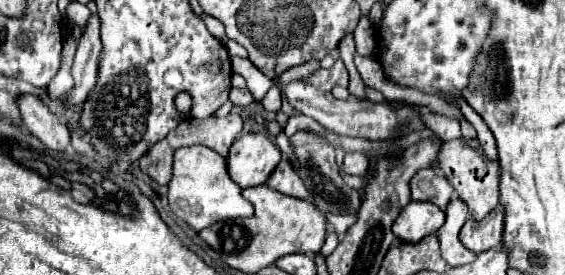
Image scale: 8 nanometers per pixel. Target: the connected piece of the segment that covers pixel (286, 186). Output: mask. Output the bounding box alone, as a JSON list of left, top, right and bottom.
[266,158,308,200]

